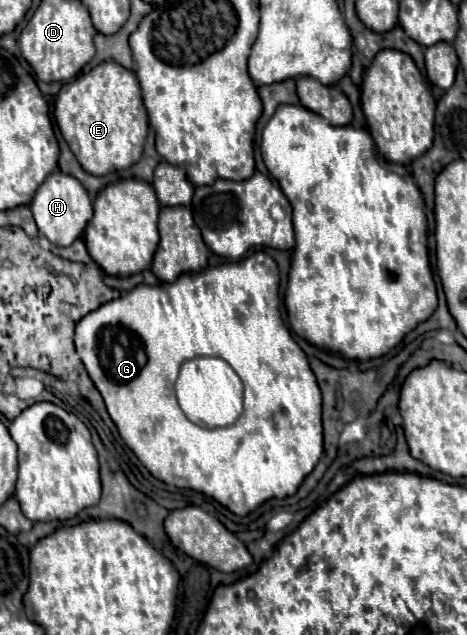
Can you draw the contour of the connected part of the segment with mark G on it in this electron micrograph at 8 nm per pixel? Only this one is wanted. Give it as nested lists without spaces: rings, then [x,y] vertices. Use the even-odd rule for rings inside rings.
[[[254,252],[248,258],[242,258],[240,262],[226,262],[214,268],[206,268],[198,274],[182,274],[174,284],[156,284],[156,286],[148,286],[148,284],[140,284],[134,290],[130,290],[128,294],[120,296],[118,300],[112,300],[110,304],[100,306],[98,310],[86,314],[78,324],[76,324],[76,350],[90,374],[90,378],[94,380],[96,388],[100,390],[108,414],[114,420],[122,440],[126,442],[126,446],[140,458],[140,462],[150,470],[150,474],[170,486],[178,486],[178,488],[188,488],[188,490],[196,490],[202,492],[214,500],[218,500],[224,508],[228,508],[230,512],[234,512],[236,516],[246,516],[250,514],[254,508],[258,508],[262,502],[270,500],[270,498],[286,498],[292,496],[298,486],[302,484],[302,480],[312,472],[312,468],[316,466],[316,462],[322,456],[322,397],[320,388],[314,380],[314,374],[308,366],[308,358],[302,352],[302,348],[294,342],[294,338],[290,336],[288,328],[282,322],[282,314],[280,314],[280,296],[278,296],[278,266],[276,262],[266,254],[266,252]],[[198,356],[218,356],[222,360],[226,360],[236,374],[242,378],[244,382],[244,414],[236,420],[236,424],[228,426],[228,428],[200,428],[196,424],[192,424],[184,412],[178,406],[176,394],[174,394],[174,382],[178,376],[178,370],[182,366],[182,362],[198,358]]]

